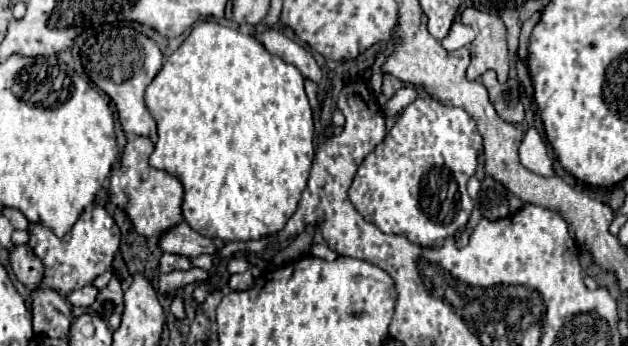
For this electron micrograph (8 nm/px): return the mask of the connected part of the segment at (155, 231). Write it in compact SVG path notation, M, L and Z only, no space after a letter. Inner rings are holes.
M134 136L128 140L122 152L119 167L114 167L110 175L109 198L112 203L122 209L132 220L134 230L142 236L160 236L164 230L176 226L182 220L180 206L182 206L182 184L148 164L150 154L154 152L154 144L150 138Z

